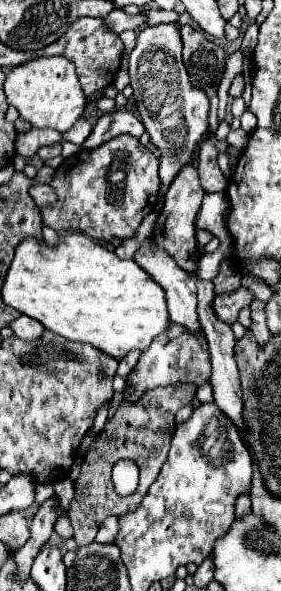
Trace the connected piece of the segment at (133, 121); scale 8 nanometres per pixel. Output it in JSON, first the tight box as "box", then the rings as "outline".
{"box":[82,110,144,150],"outline":[[[114,110],[114,112],[102,114],[98,124],[94,126],[94,130],[90,132],[90,136],[86,138],[86,142],[82,146],[86,150],[92,150],[120,134],[130,134],[130,136],[140,138],[144,134],[144,124],[140,122],[140,118],[136,114],[132,114],[128,110]]]}

